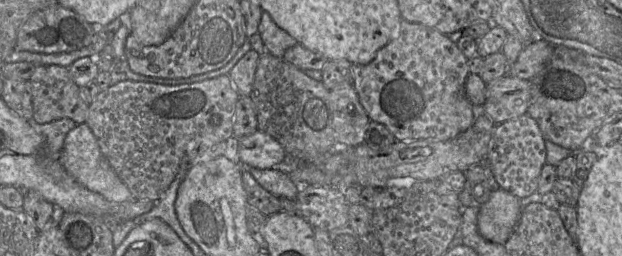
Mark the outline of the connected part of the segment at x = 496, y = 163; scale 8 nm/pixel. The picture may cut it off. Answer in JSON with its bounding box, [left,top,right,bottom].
[487,114,546,199]

